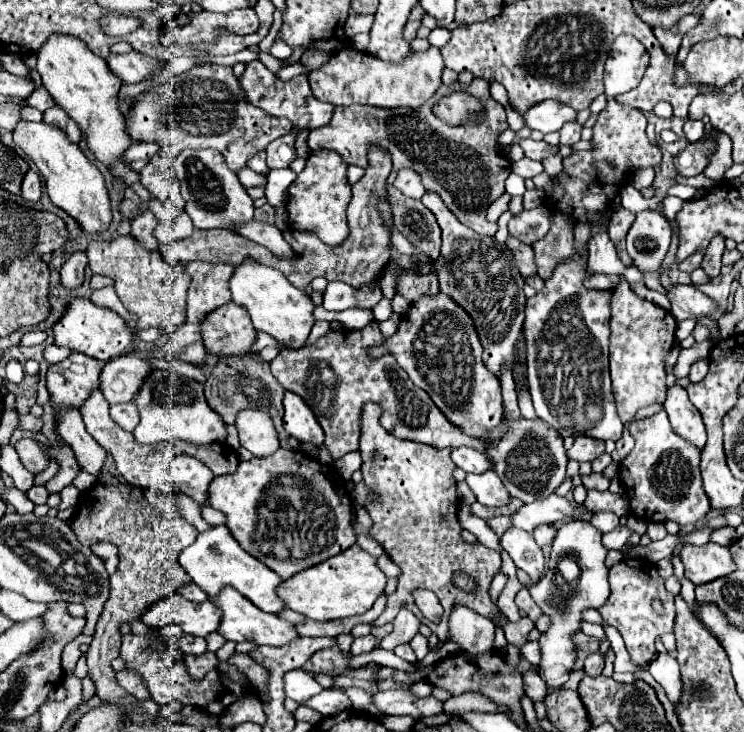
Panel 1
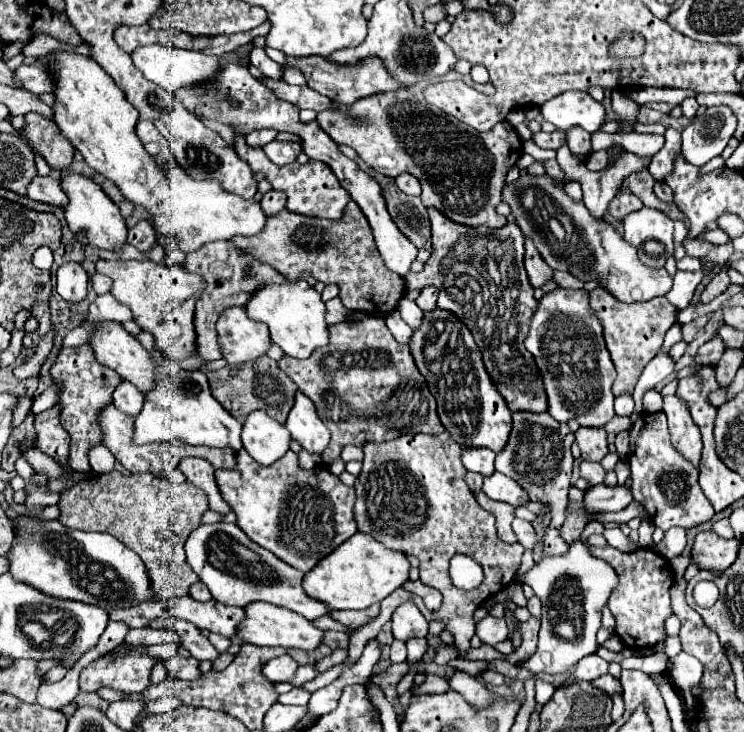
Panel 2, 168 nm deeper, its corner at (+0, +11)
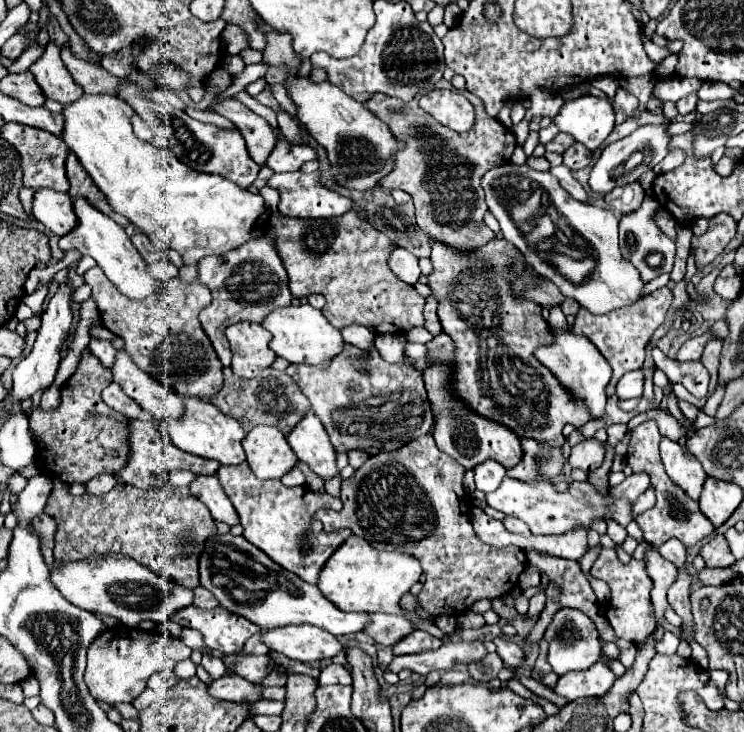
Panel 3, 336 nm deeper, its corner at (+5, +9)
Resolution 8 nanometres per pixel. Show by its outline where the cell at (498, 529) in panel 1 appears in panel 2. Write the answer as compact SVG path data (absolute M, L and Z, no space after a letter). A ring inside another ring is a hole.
M447 431L439 435L403 435L383 443L369 441L363 445L363 453L363 471L355 483L355 521L359 525L359 531L371 535L389 549L399 549L403 553L415 555L419 559L421 581L441 591L443 605L439 613L431 613L423 605L421 597L403 589L395 589L389 597L381 601L379 617L353 631L353 635L349 637L347 659L339 665L333 665L327 675L319 673L311 683L305 685L305 689L311 693L333 683L345 669L353 667L361 657L365 643L377 637L379 629L391 619L395 607L409 597L415 601L427 621L439 621L445 625L445 631L455 637L455 647L459 651L457 659L463 661L471 647L469 641L475 635L475 609L483 605L489 595L499 593L511 583L525 551L519 543L505 543L499 539L495 515L479 507L471 489L463 481L467 469L461 463L461 447L451 441L451 435ZM455 553L465 553L473 557L485 569L485 579L475 591L461 591L451 583L447 569L449 559Z

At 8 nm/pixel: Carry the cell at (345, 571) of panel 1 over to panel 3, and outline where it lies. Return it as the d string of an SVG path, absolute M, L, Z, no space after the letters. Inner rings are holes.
M348 537L338 551L330 557L318 579L318 589L326 599L336 603L342 611L366 611L366 613L402 613L398 601L420 579L422 567L418 559L400 551L378 551L362 537Z

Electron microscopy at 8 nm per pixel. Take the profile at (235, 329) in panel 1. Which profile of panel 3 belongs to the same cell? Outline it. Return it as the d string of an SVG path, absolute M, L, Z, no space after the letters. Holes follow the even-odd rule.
M234 323L226 329L226 337L234 355L232 373L238 377L254 379L254 375L270 367L276 359L274 351L268 347L270 333L258 323Z

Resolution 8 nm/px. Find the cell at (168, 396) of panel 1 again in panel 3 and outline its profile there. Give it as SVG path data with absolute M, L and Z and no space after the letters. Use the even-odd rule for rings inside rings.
M186 399L186 415L168 421L168 423L156 423L162 433L172 437L174 445L186 453L204 457L204 459L214 459L220 465L238 465L246 461L244 449L242 449L242 439L246 437L242 425L236 419L230 419L228 415L222 415L212 403L204 399Z

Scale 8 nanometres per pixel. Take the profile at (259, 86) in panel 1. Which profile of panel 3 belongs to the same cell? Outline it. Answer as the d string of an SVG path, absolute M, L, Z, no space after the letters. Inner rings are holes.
M280 141L268 157L268 167L274 173L288 173L288 171L298 171L306 161L312 159L316 159L316 151L312 147Z

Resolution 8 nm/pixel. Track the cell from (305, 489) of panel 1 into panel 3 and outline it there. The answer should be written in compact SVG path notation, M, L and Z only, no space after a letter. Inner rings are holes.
M240 463L234 467L220 467L218 479L230 497L234 509L240 515L240 525L244 527L244 537L262 549L272 561L276 561L286 571L296 573L306 583L316 585L318 575L330 555L352 535L350 529L338 529L332 533L324 533L318 523L312 523L312 515L320 509L342 509L342 501L328 493L314 493L308 487L284 487L282 481L262 481L258 479L248 463Z

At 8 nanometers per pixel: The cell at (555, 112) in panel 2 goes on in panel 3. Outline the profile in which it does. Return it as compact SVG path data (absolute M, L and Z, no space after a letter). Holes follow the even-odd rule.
M586 95L564 103L554 123L594 151L614 129L614 107L608 99Z

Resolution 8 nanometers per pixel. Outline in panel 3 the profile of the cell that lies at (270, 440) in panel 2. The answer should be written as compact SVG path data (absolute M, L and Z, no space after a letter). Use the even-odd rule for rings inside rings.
M254 427L242 445L246 461L258 479L282 479L298 463L286 437L276 427Z

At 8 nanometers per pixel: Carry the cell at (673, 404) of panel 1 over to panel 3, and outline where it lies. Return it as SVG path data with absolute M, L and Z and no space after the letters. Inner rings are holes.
M662 437L660 457L664 463L664 471L672 479L672 483L682 487L682 491L686 495L690 495L690 499L698 501L698 497L702 493L702 485L708 475L704 473L702 465L684 451L684 443L686 443L684 437L676 443Z

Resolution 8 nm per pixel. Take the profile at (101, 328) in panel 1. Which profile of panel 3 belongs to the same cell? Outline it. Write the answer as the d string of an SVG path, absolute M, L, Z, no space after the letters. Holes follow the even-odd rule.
M118 351L112 375L122 391L132 397L144 411L152 413L156 421L180 419L184 415L184 399L140 371L124 351Z

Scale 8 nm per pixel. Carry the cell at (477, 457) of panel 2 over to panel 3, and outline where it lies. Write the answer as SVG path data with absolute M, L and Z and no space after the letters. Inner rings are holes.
M484 461L482 465L478 465L474 469L474 475L476 475L476 489L484 491L484 493L492 493L500 487L504 475L506 475L506 469L496 463L496 461Z

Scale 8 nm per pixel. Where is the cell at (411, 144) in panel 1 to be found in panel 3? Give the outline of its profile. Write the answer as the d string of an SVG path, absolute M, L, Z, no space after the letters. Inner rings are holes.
M376 93L364 105L378 119L382 119L384 123L390 125L390 129L396 135L398 141L406 143L406 147L396 153L396 167L394 167L394 171L380 181L380 187L384 187L384 189L402 189L402 191L406 191L412 197L414 207L416 207L416 223L426 233L428 239L436 239L436 241L446 243L448 247L454 247L456 251L464 251L464 253L476 251L482 245L486 245L494 237L494 233L482 221L482 217L484 217L484 213L486 213L488 207L486 207L486 201L484 201L484 191L480 187L480 181L482 181L482 175L488 169L498 167L498 165L510 161L510 155L512 155L514 147L516 147L516 137L510 133L510 129L506 129L498 119L490 117L486 113L486 109L482 107L480 99L476 99L476 97L474 97L476 123L466 133L458 133L458 131L452 131L448 127L442 127L440 123L434 121L432 115L428 115L426 111L422 111L416 105L416 101L404 105L400 99ZM398 105L404 105L406 111L404 113L390 113L388 111L388 107L398 107Z

